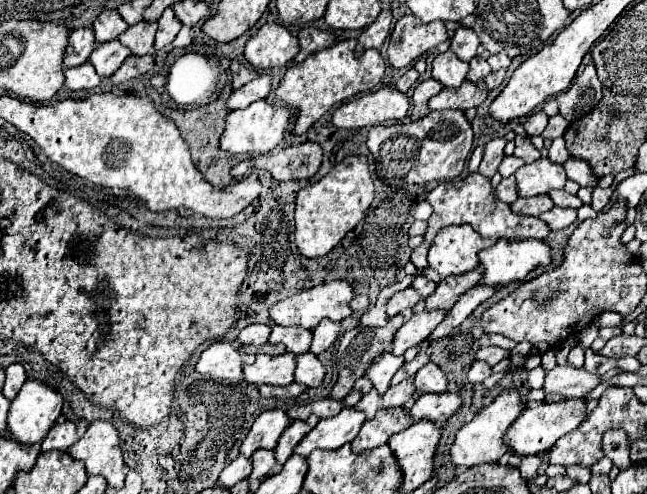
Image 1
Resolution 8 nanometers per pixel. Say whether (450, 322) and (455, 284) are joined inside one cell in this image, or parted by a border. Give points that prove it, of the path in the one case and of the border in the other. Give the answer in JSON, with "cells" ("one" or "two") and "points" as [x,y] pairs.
{"cells":"two","points":[[447,312],[454,306],[458,297],[461,297],[468,289],[474,288],[479,284]]}

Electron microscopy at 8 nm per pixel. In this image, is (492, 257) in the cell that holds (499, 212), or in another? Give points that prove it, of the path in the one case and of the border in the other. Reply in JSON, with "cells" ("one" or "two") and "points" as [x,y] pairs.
{"cells":"two","points":[[497,240],[503,238],[508,238],[512,241],[523,241],[526,239],[539,239],[540,241],[544,240]]}

